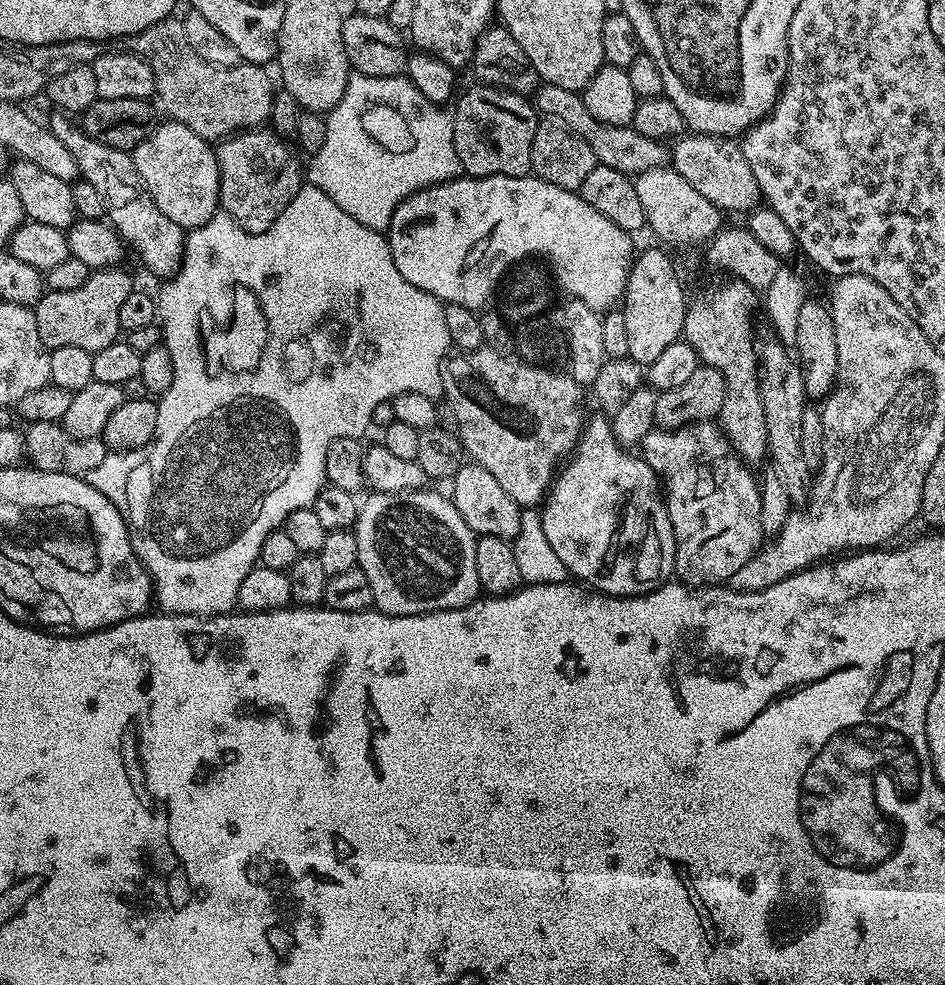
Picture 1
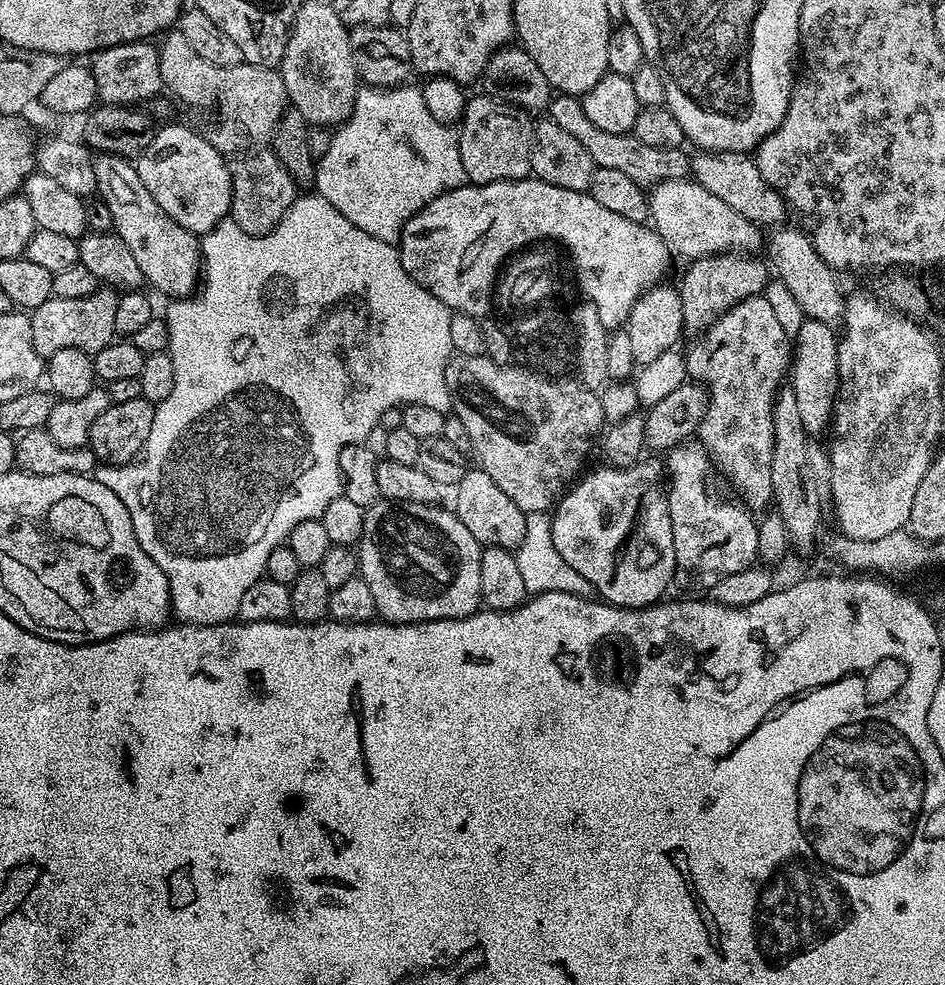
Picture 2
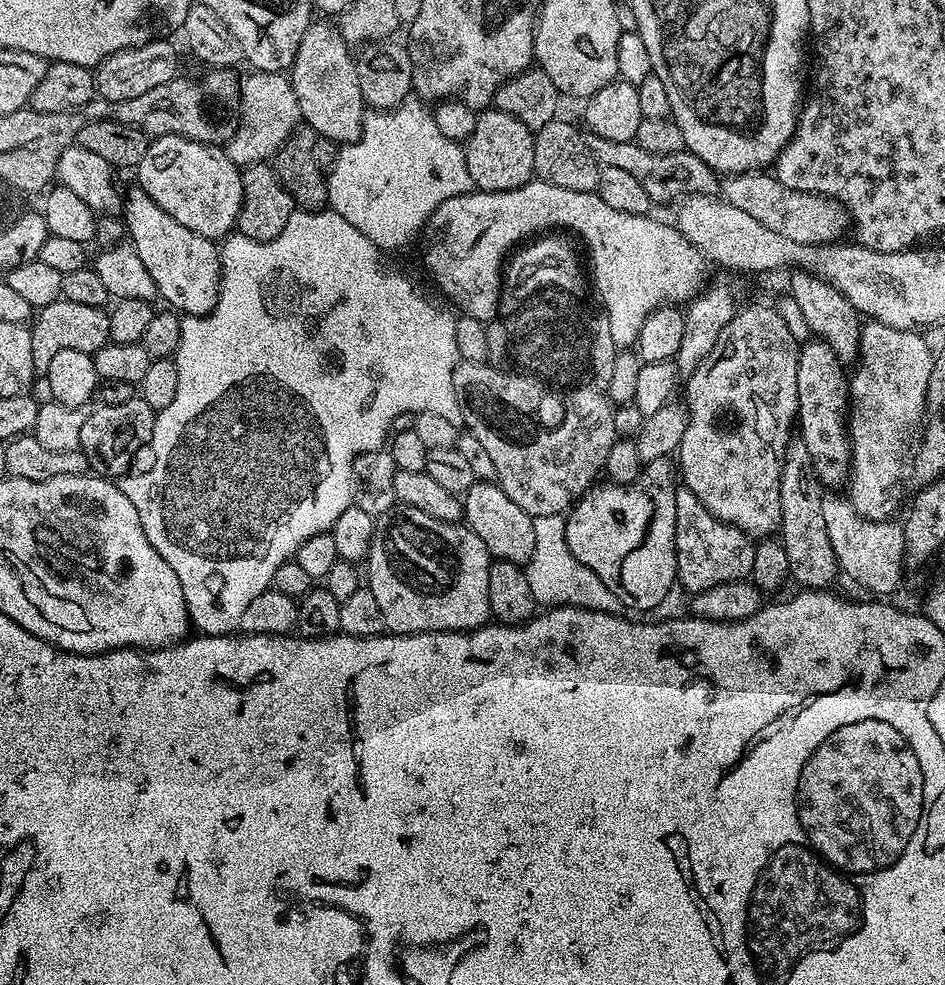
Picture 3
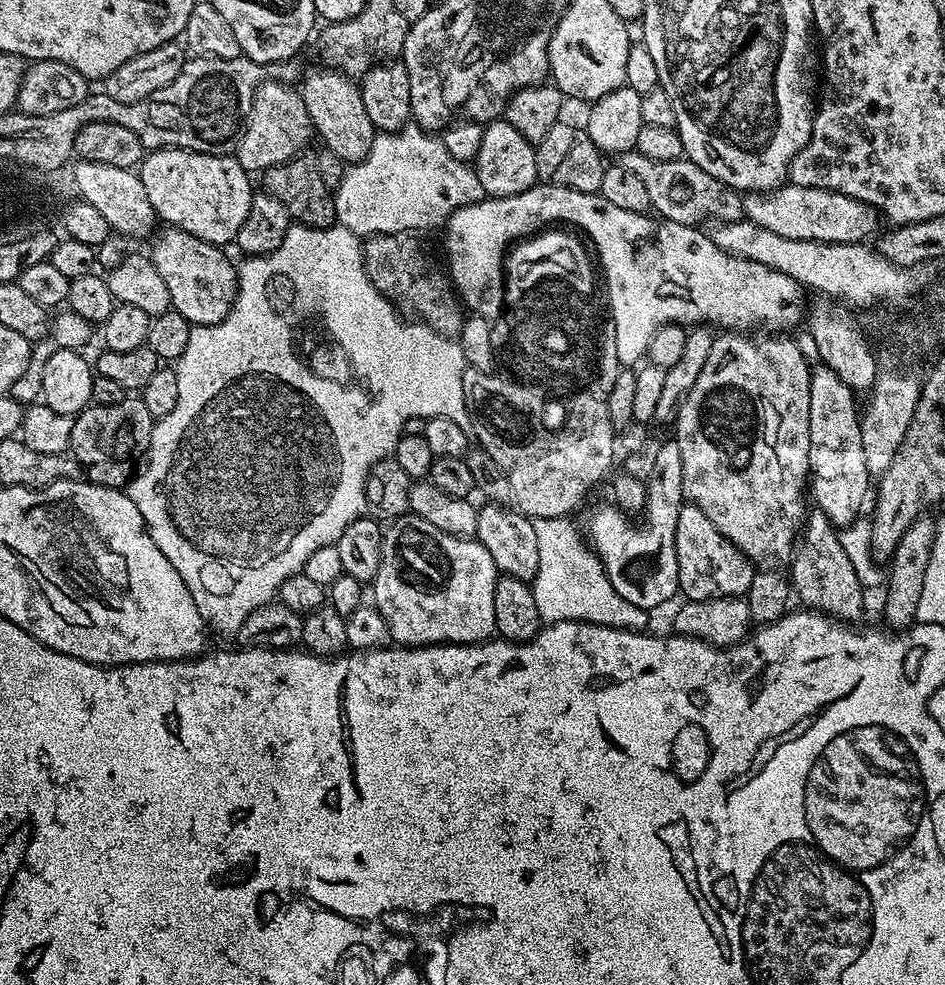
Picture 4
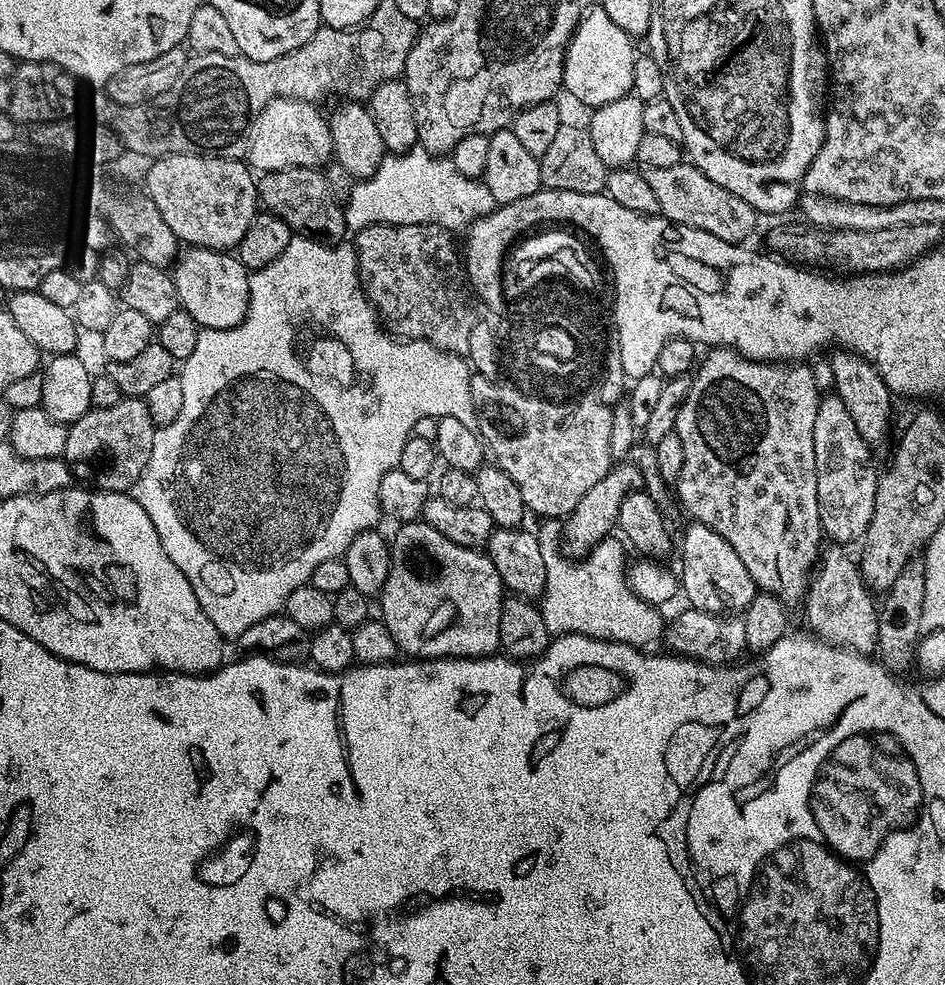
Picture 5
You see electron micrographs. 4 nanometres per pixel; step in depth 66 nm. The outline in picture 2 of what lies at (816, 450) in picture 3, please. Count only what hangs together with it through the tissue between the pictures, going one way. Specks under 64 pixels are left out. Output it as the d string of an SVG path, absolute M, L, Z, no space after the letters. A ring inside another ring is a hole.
M806 318L794 335L790 387L798 401L802 426L810 434L816 434L823 428L825 431L831 425L832 413L836 411L836 395L840 393L838 346L837 329L826 322Z

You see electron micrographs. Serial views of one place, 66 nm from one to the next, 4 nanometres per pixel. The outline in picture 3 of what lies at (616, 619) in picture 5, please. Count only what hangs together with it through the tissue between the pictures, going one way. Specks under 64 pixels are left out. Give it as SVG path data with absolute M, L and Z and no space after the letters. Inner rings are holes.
M562 514L540 515L534 520L534 554L525 565L527 582L537 605L560 607L574 605L576 608L592 609L595 612L619 613L622 606L614 594L606 589L598 574L582 565L570 552L566 542L566 518Z

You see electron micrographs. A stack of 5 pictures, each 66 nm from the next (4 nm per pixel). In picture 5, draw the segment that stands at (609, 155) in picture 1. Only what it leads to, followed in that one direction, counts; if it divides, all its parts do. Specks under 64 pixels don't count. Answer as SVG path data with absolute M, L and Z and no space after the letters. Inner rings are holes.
M681 162L674 166L654 166L653 168L643 169L646 182L654 189L654 195L658 198L660 207L659 215L664 216L674 224L690 226L698 230L706 230L706 234L714 234L714 238L722 238L722 242L727 244L744 244L756 232L756 220L758 213L750 206L750 202L742 202L738 194L730 194L730 190L718 186L718 182L710 182L702 170L698 170L691 162Z

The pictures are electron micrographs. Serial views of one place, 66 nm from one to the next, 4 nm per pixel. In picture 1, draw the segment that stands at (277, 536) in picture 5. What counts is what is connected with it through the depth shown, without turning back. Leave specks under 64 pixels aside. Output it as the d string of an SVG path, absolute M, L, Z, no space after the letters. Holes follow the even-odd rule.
M305 183L300 187L298 194L294 194L290 206L286 206L286 210L282 210L282 214L278 214L274 226L270 226L270 230L266 230L262 234L250 234L246 230L242 230L242 226L238 226L238 222L234 222L234 218L227 216L223 210L217 210L210 218L210 222L191 229L185 235L184 258L180 270L175 276L165 279L161 284L164 285L161 286L160 292L158 291L158 316L162 321L162 343L164 347L170 350L170 358L174 362L174 382L170 382L170 390L166 390L163 396L159 397L156 433L152 441L141 448L135 448L129 452L109 451L108 456L102 458L100 465L94 466L94 470L88 472L86 479L90 486L94 486L94 490L98 490L98 494L102 494L110 502L114 502L117 510L124 515L124 520L128 524L128 533L130 534L134 554L140 559L140 565L147 570L152 578L154 600L158 608L160 604L159 611L169 616L222 616L231 613L236 608L238 586L242 586L242 578L246 578L246 574L250 574L250 570L257 567L262 544L267 536L279 529L285 518L290 514L294 514L294 510L310 508L318 498L320 491L325 488L328 478L326 474L326 450L334 438L363 437L363 432L370 428L372 423L371 414L374 413L377 405L392 401L396 396L426 394L426 398L434 401L438 401L443 397L444 387L442 386L440 365L444 363L450 352L450 333L446 330L446 314L441 300L434 298L434 294L426 294L426 290L406 282L406 278L402 278L402 273L398 271L398 266L394 266L394 254L390 254L387 235L384 232L370 230L370 226L362 226L362 222L358 222L358 218L350 218L350 214L346 214L346 210L342 210L342 206L338 206L338 202L334 202L334 198L322 194L322 190L318 190L313 184L309 183Z

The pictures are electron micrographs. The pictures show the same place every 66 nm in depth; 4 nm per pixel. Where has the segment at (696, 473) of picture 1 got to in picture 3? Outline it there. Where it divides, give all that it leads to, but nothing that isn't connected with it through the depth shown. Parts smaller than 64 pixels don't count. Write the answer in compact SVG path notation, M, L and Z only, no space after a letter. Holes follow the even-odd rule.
M683 486L676 489L676 579L688 594L722 586L722 582L748 580L754 566L756 544L742 530L723 524L694 493Z

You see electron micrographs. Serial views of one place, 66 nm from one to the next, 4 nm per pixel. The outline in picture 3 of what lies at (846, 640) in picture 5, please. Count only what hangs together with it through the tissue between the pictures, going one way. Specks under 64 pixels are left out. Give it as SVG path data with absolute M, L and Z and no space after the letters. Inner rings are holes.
M799 442L789 443L780 475L782 510L778 532L786 550L789 577L793 581L796 579L804 590L831 589L838 577L834 549L826 532L825 519L822 518L822 496L822 485L816 479L816 471L812 468L812 459L806 446Z

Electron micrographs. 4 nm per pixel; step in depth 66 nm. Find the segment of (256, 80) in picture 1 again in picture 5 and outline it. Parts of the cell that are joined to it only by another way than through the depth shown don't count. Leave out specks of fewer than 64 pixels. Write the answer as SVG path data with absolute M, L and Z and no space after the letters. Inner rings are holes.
M275 96L252 121L246 136L246 163L257 173L277 172L287 168L323 169L333 159L332 139L325 113L320 113L315 103L310 100L295 100L293 96Z

